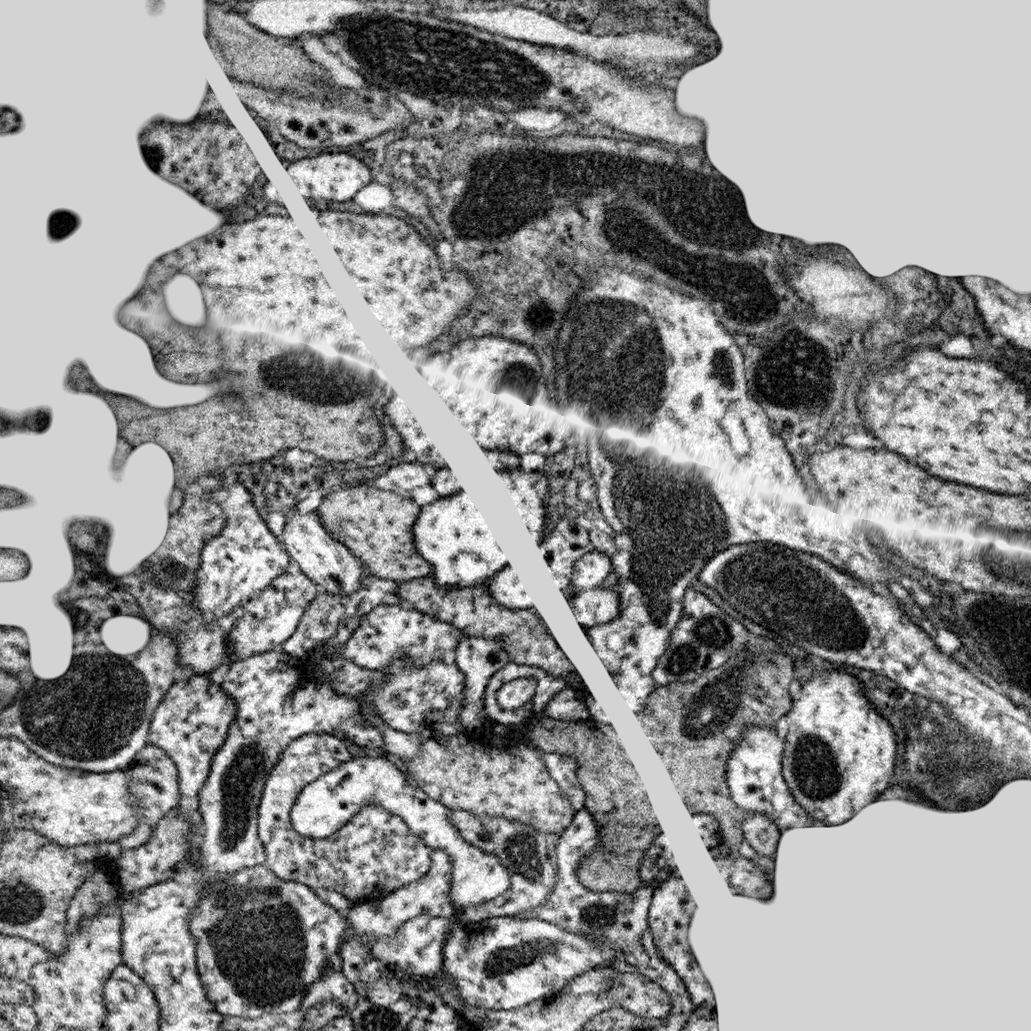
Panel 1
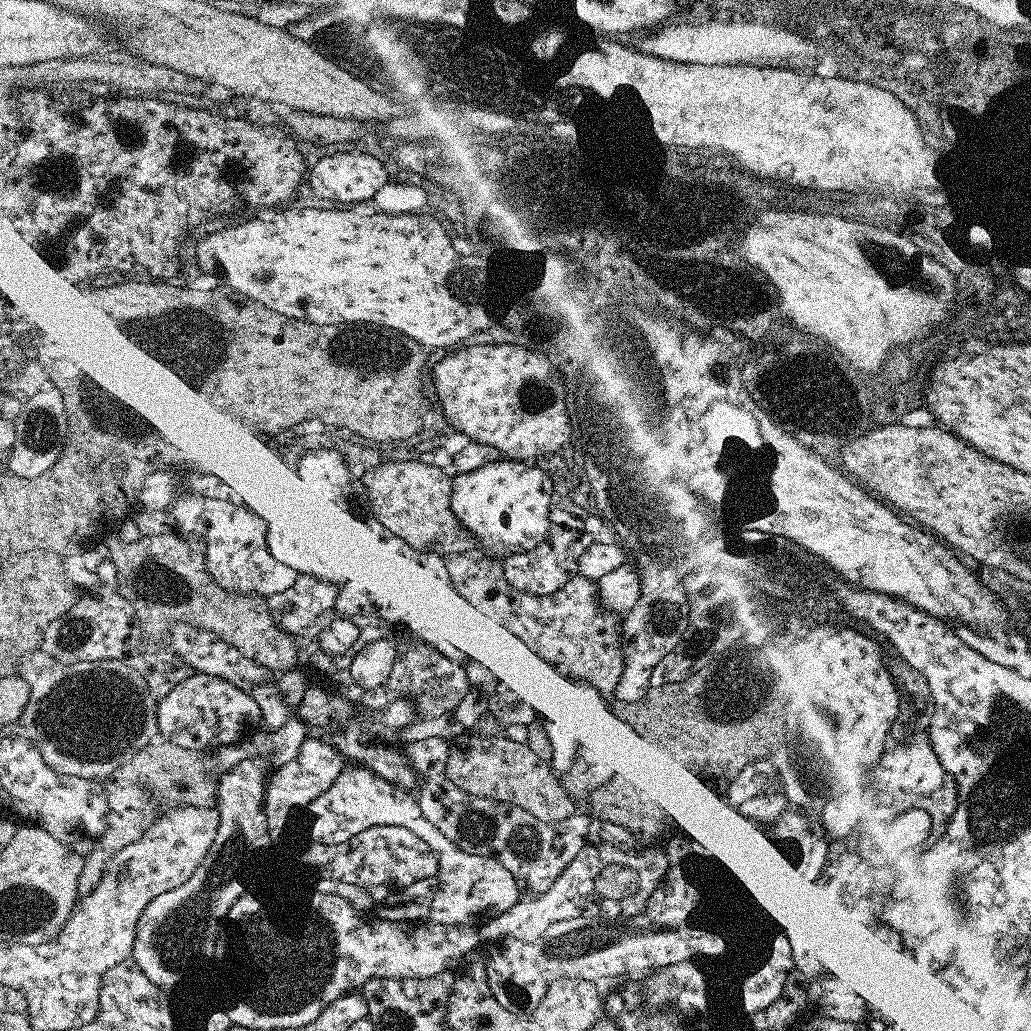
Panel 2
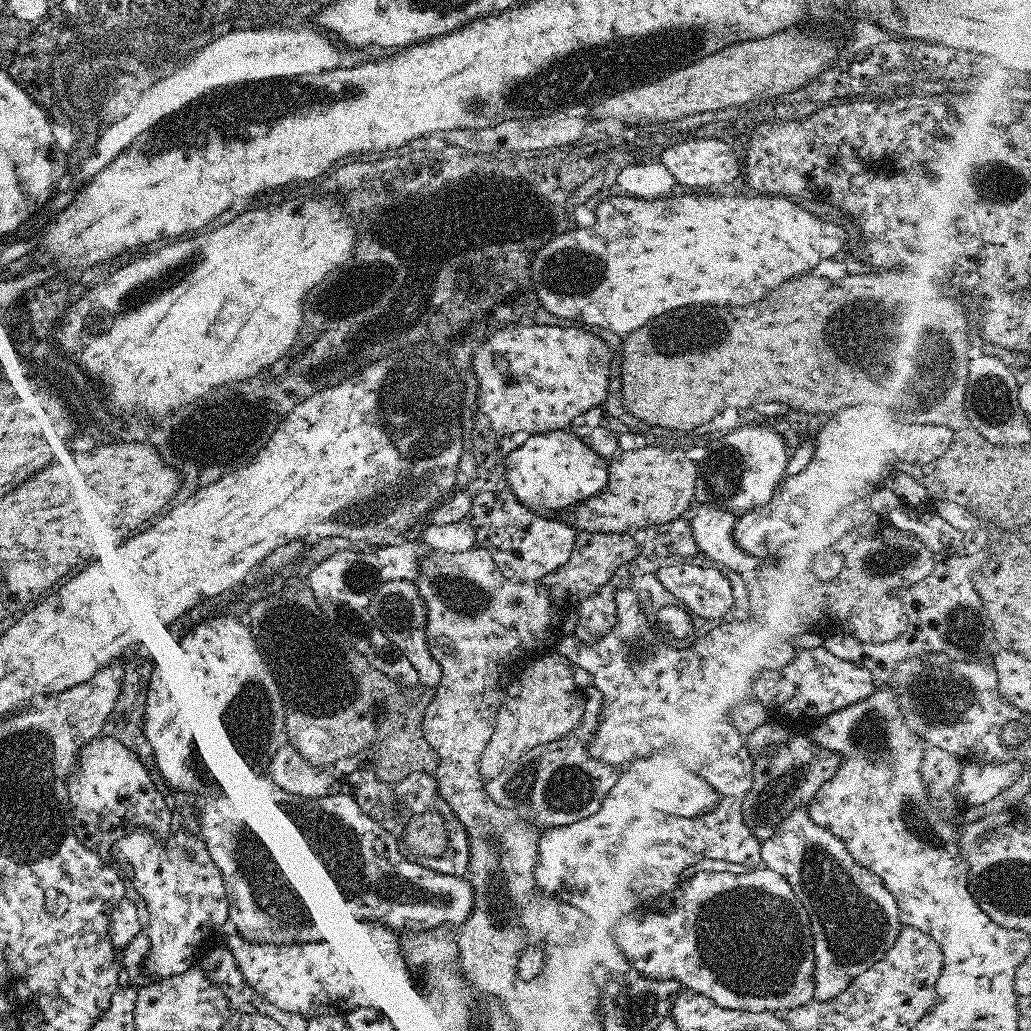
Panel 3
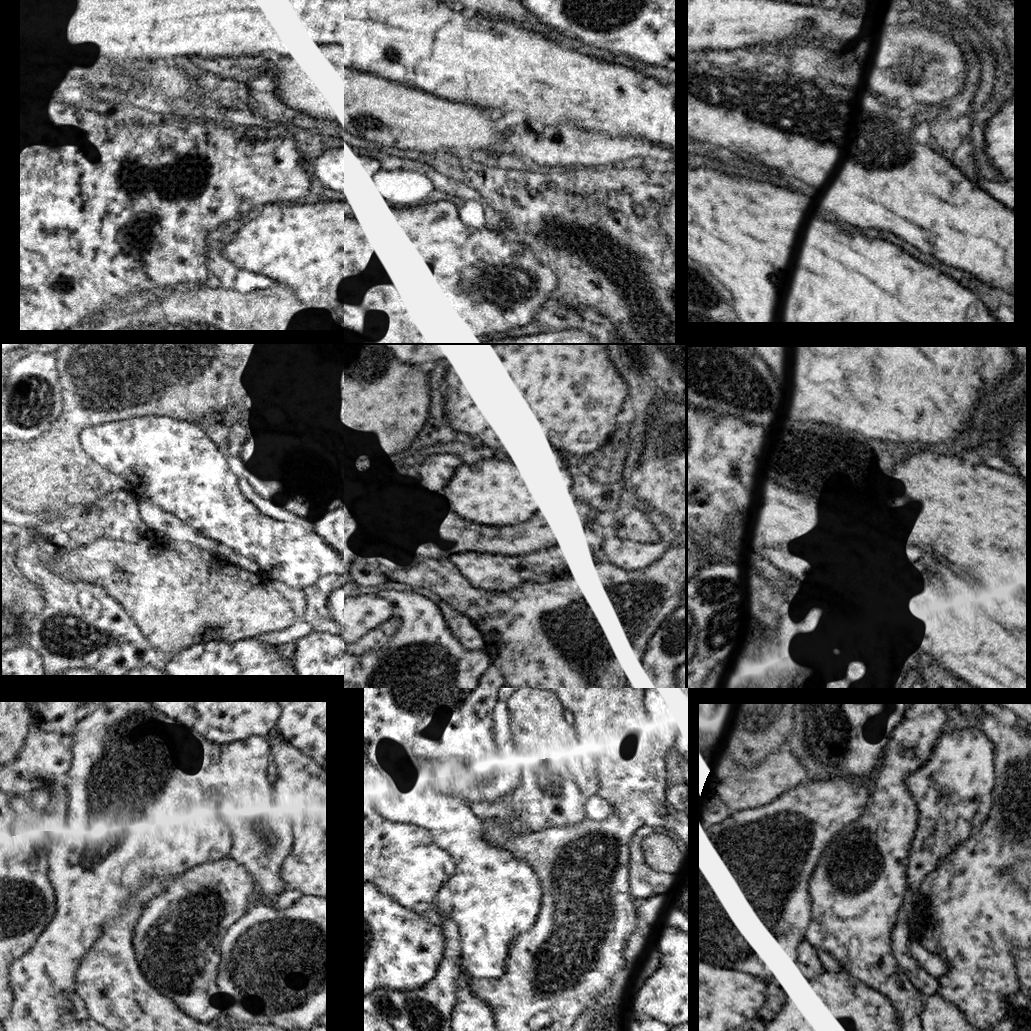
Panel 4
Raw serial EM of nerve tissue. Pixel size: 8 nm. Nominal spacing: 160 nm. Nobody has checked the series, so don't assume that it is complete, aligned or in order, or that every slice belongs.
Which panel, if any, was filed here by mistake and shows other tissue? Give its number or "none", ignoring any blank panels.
none

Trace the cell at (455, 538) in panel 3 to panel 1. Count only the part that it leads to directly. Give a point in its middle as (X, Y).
(590, 571)

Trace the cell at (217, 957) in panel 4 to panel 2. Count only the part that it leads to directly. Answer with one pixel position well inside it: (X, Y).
(178, 934)

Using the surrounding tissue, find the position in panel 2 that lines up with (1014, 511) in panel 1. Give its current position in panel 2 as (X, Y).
(1028, 486)

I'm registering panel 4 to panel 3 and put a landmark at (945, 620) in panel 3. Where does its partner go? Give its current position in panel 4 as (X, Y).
(84, 616)

